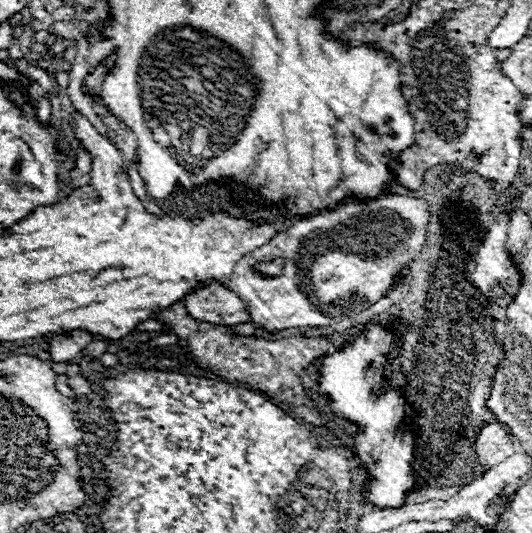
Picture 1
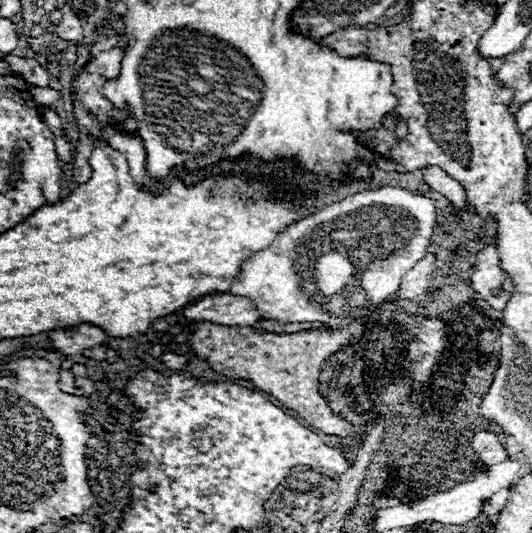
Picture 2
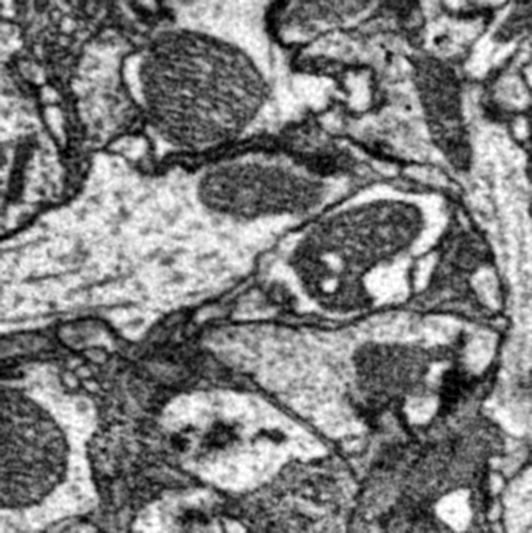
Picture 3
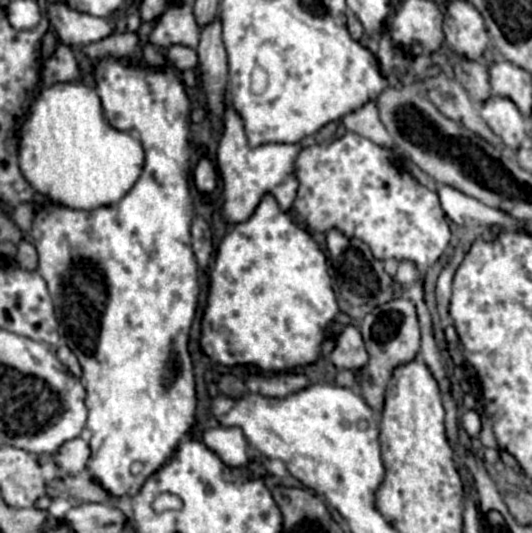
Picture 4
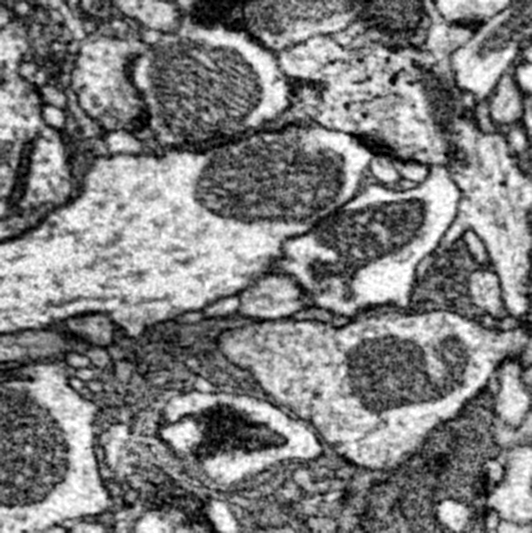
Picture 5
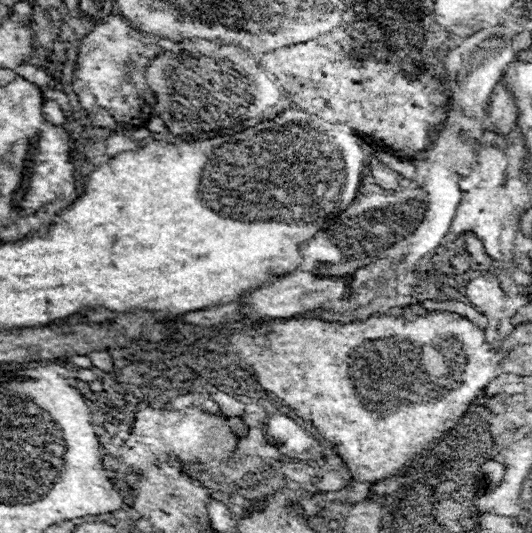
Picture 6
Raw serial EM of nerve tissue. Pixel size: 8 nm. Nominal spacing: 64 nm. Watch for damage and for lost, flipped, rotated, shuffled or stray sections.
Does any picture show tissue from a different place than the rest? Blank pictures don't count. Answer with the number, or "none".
4

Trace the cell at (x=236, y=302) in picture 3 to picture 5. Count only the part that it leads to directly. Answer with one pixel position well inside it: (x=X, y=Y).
(x=272, y=298)

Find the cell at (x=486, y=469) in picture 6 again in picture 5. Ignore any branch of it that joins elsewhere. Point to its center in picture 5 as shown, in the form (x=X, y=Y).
(x=494, y=469)

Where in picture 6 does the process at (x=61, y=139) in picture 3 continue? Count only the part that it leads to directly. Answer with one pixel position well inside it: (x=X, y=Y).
(x=51, y=110)

